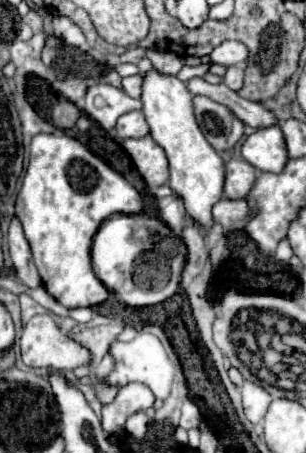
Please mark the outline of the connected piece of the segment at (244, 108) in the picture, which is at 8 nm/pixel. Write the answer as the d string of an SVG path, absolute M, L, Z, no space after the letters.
M194 77L194 79L190 79L186 83L186 87L188 87L188 91L192 95L206 95L212 101L218 101L218 103L226 105L228 109L234 111L234 115L242 123L248 123L254 129L270 127L270 125L278 125L280 123L268 109L264 109L262 105L258 105L254 101L242 99L236 91L230 91L224 83L212 85L212 83L206 83L202 77Z

